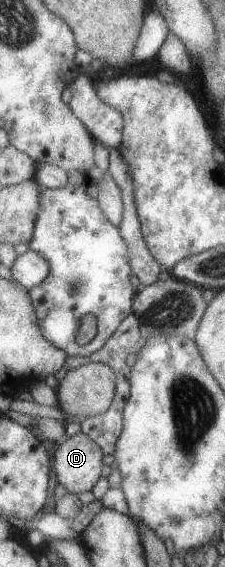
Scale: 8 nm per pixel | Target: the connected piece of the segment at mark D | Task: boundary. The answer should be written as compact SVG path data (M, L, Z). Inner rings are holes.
M79 431L55 446L51 465L57 482L68 494L78 495L82 491L90 491L98 481L102 457L104 455L98 445Z

